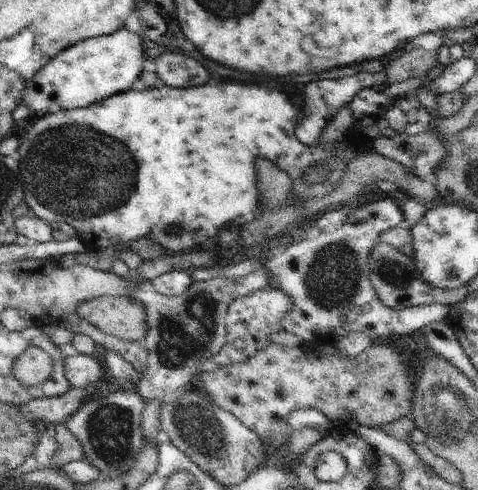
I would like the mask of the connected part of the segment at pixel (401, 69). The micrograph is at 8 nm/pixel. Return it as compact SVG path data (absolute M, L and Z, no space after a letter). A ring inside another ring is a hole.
M416 47L403 54L401 58L393 57L392 62L385 68L389 78L386 85L414 78L426 84L428 72L438 64L438 50L428 51L422 47Z

